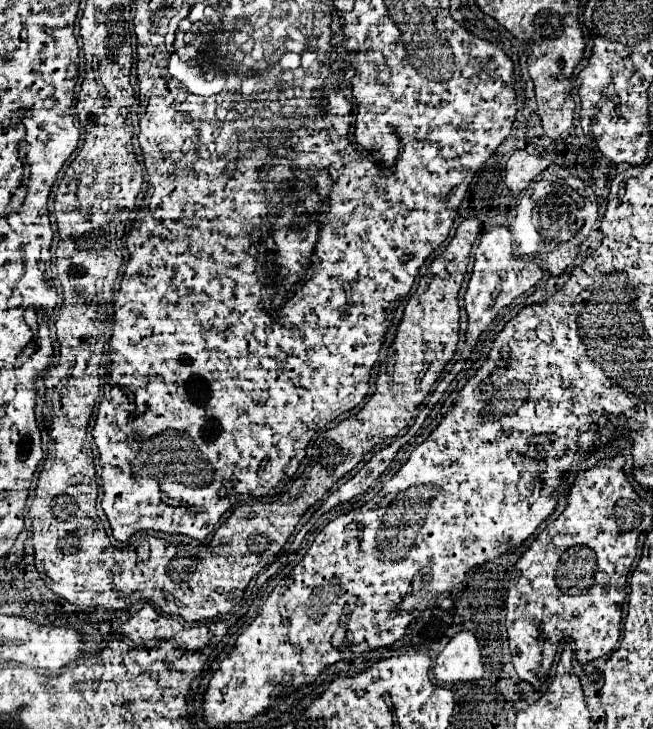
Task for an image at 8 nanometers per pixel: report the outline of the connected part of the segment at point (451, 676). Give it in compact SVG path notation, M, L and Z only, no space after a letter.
M459 631L447 647L437 655L433 667L435 679L441 683L475 681L483 677L483 661L479 641L471 631Z

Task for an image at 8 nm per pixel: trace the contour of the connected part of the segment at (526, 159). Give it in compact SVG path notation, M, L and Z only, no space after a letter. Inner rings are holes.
M517 149L507 161L505 185L511 189L511 193L519 193L529 185L529 181L535 181L547 167L549 161L533 157L523 149Z

